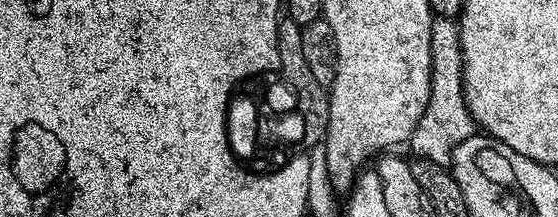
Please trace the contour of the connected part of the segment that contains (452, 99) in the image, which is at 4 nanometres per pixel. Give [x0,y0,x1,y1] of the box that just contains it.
[408,17,475,167]

